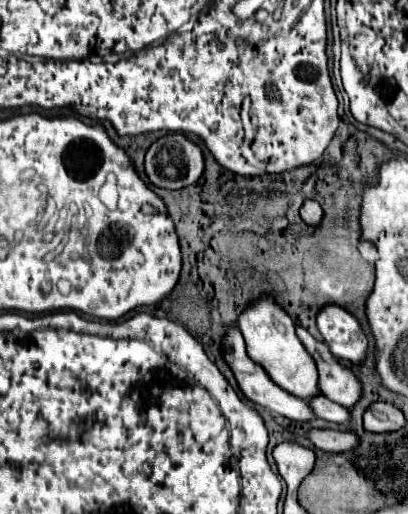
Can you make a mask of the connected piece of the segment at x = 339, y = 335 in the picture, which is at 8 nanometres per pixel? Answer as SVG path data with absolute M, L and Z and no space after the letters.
M327 305L317 315L317 327L335 357L351 363L365 361L369 341L361 323L349 311L337 305Z

